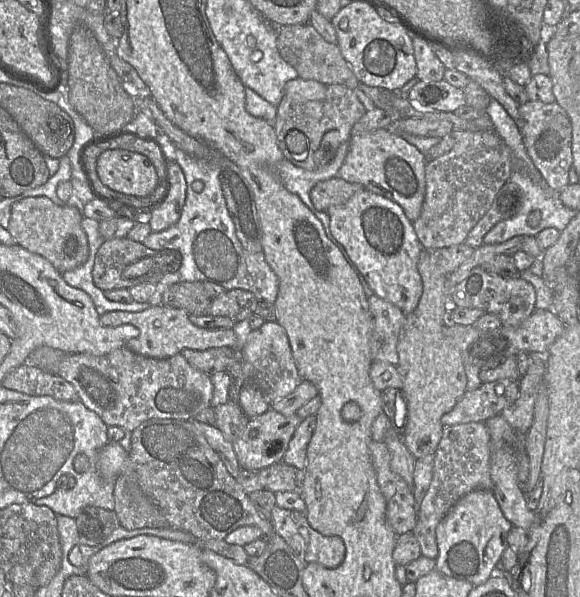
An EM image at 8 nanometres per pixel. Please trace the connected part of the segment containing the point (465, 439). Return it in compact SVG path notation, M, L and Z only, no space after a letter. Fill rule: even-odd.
M482 422L445 426L434 454L432 481L419 507L417 523L412 531L419 542L423 556L437 558L436 528L438 524L461 497L475 489L492 491L489 431Z

